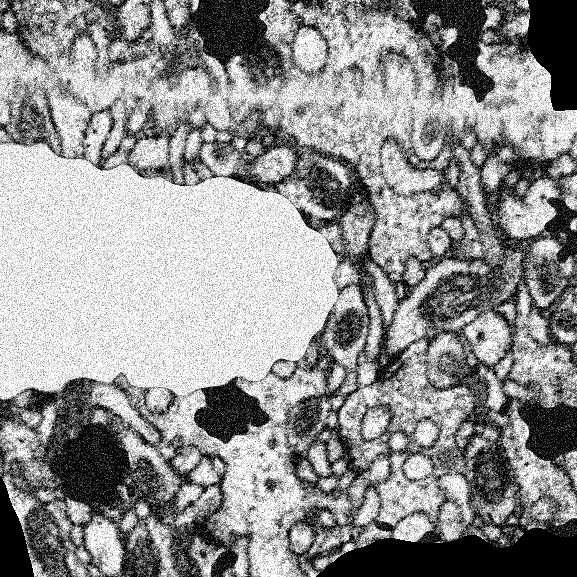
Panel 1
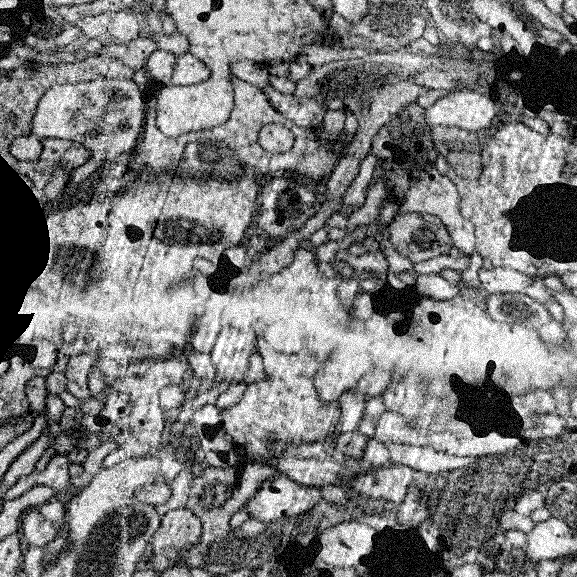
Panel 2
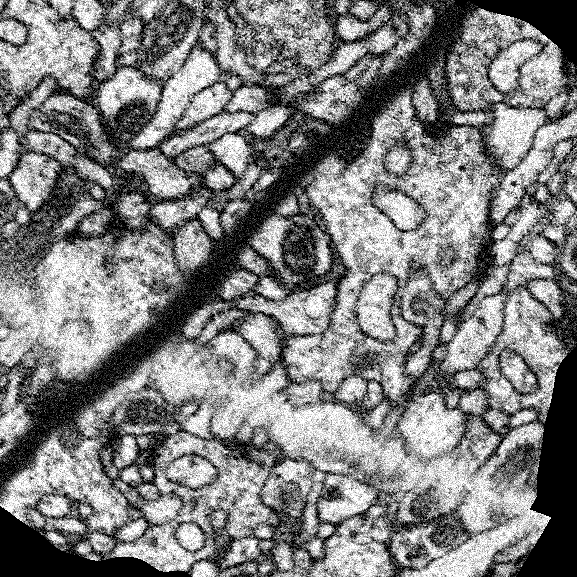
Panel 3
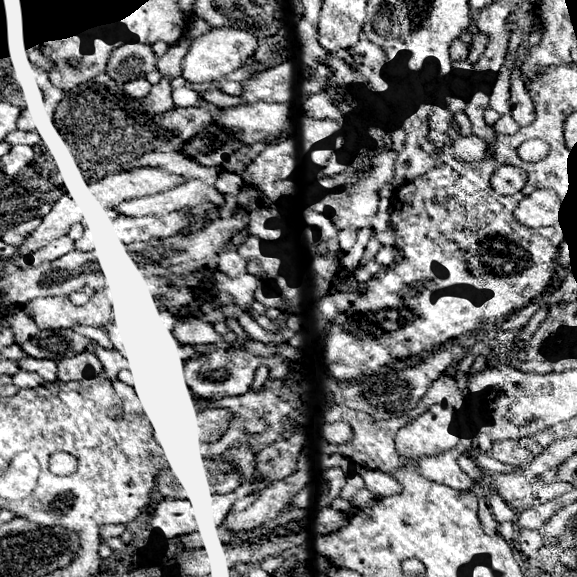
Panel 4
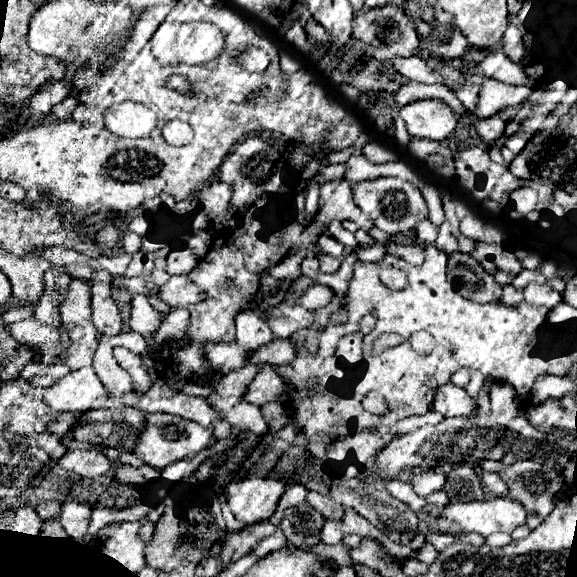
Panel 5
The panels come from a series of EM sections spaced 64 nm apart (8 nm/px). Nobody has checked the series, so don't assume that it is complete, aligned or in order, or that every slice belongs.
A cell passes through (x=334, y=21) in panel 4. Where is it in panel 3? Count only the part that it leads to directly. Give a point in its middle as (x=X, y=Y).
(x=131, y=29)

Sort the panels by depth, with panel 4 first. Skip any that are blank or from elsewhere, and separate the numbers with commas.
4, 2, 5, 1, 3

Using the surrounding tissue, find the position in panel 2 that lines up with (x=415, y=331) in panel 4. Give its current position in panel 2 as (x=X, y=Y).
(x=171, y=214)

